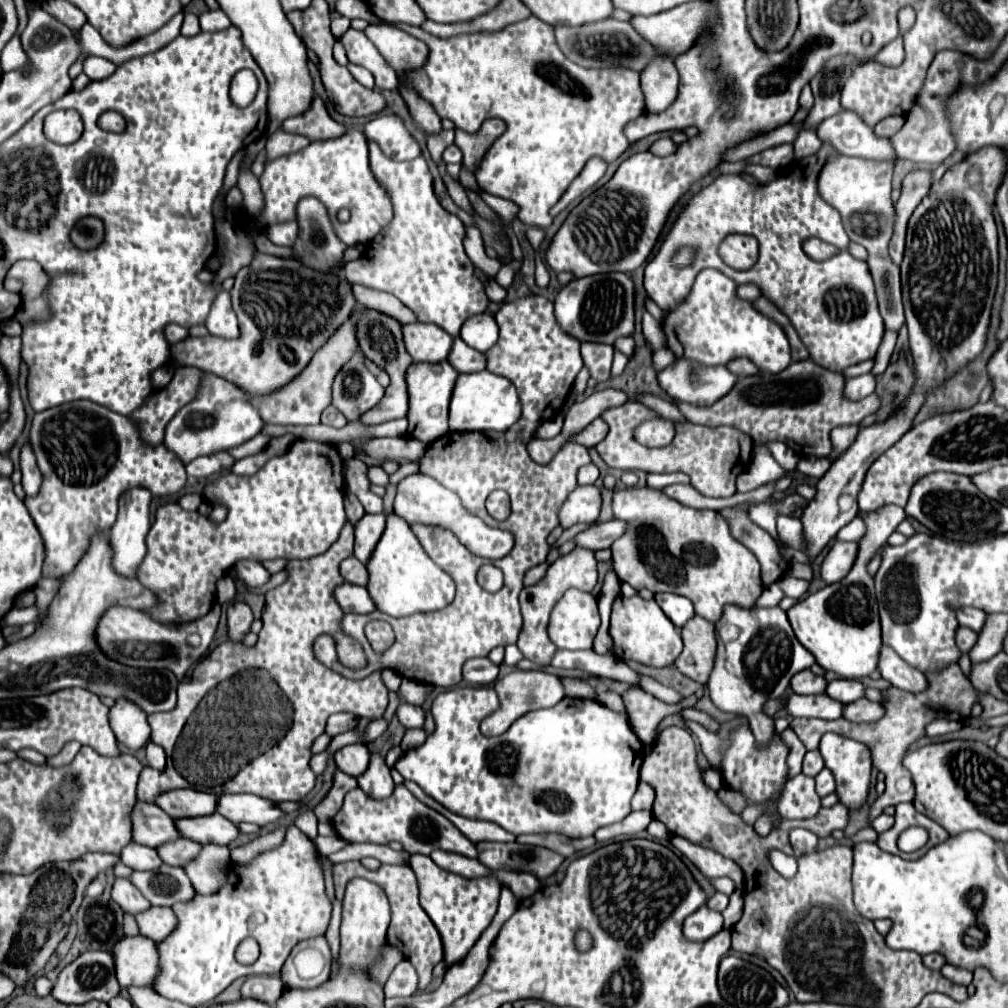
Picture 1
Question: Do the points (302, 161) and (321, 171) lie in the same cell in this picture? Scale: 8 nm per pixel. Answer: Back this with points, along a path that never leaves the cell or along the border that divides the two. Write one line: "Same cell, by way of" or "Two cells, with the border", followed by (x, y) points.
Same cell, by way of (314, 160)

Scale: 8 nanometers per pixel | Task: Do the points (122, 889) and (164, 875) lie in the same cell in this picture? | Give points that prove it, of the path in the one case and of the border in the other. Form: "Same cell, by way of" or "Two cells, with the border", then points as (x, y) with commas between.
Two cells, with the border (129, 879), (131, 884), (134, 884), (135, 888), (152, 905)

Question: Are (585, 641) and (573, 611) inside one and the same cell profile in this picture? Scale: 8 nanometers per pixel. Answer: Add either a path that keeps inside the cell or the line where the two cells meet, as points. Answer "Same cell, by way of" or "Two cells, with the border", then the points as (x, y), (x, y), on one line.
Same cell, by way of (581, 621)

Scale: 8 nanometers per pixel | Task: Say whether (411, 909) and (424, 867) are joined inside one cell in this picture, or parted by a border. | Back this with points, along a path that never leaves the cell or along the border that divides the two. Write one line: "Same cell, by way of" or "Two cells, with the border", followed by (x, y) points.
Two cells, with the border (410, 865), (417, 877), (420, 904), (441, 935), (444, 950), (443, 961)

